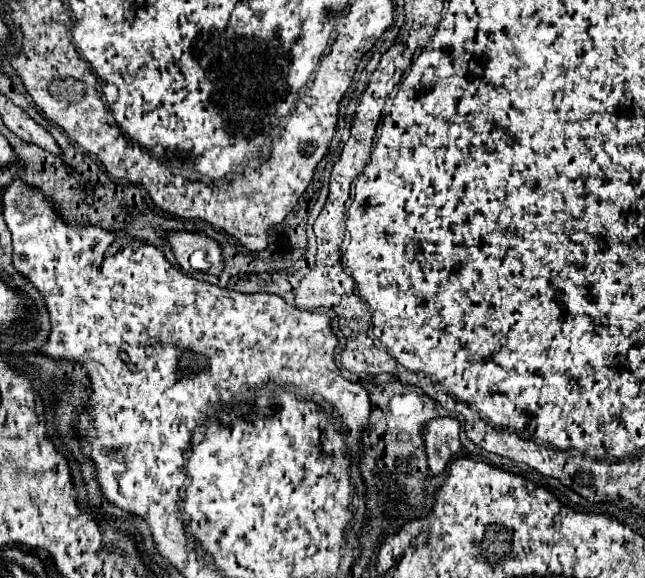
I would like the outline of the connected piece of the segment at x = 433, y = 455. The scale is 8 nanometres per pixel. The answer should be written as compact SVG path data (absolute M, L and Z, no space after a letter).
M436 417L424 427L424 447L428 455L428 467L434 475L440 475L446 465L460 451L460 425L452 417Z

